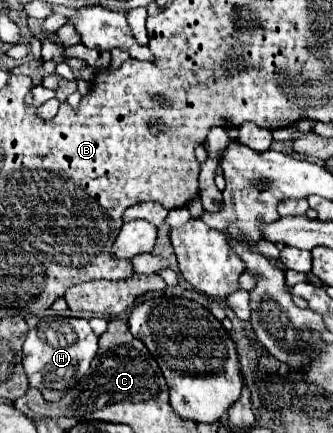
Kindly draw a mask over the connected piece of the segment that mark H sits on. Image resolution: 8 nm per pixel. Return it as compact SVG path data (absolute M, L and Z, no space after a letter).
M47 315L41 317L35 329L29 329L23 345L23 367L29 385L39 389L47 401L57 401L75 387L77 381L89 371L89 363L97 353L97 335L91 331L87 319Z

